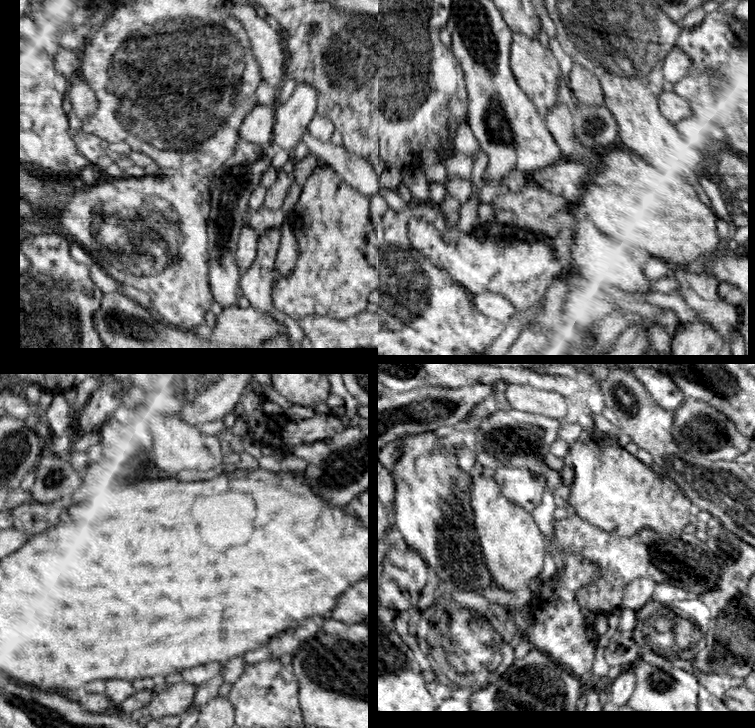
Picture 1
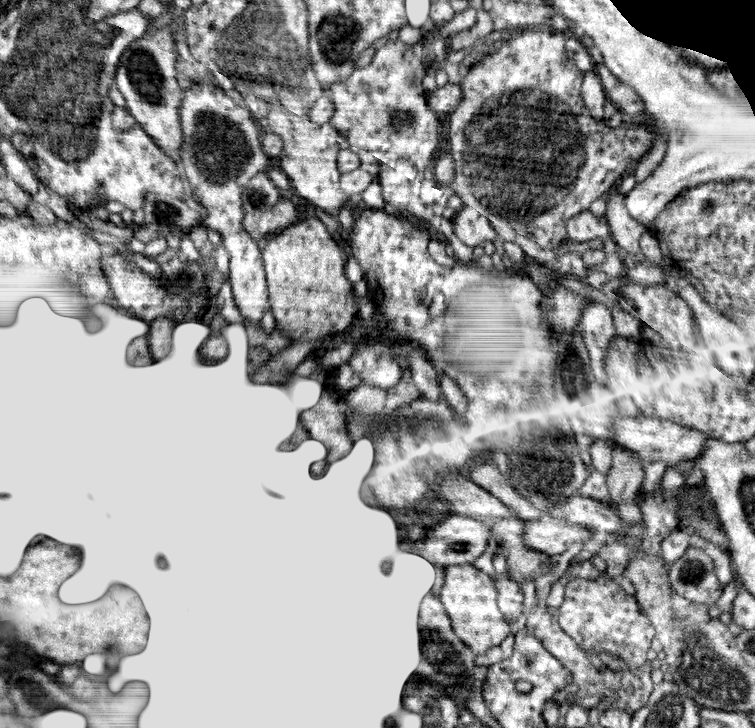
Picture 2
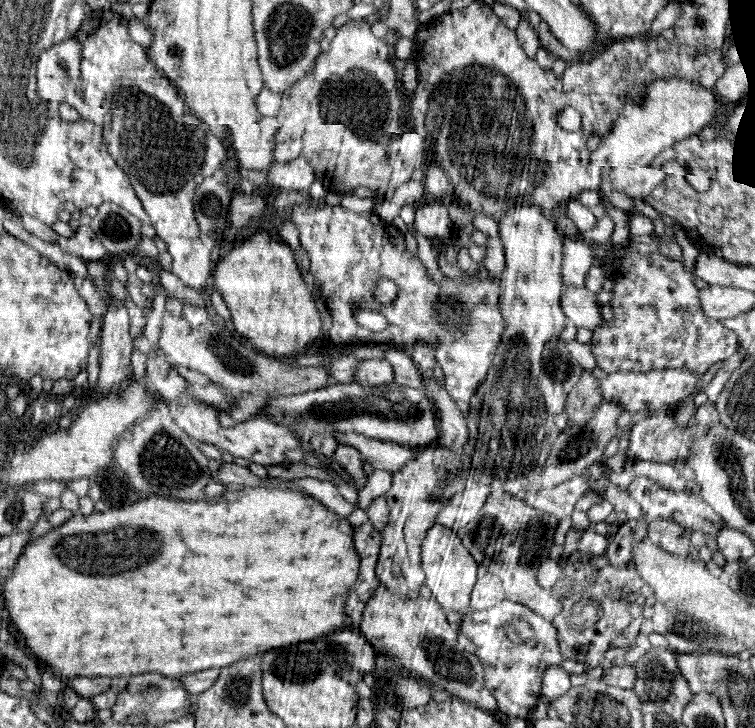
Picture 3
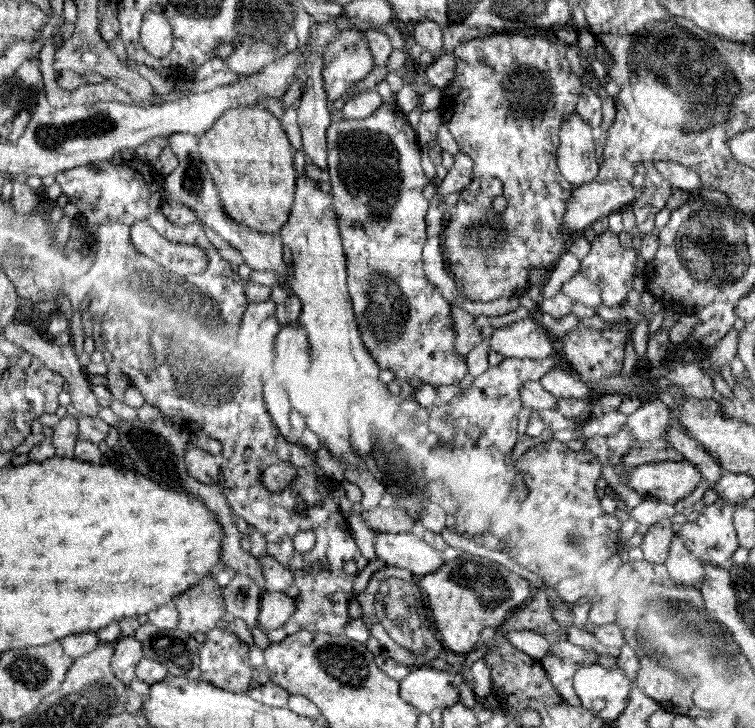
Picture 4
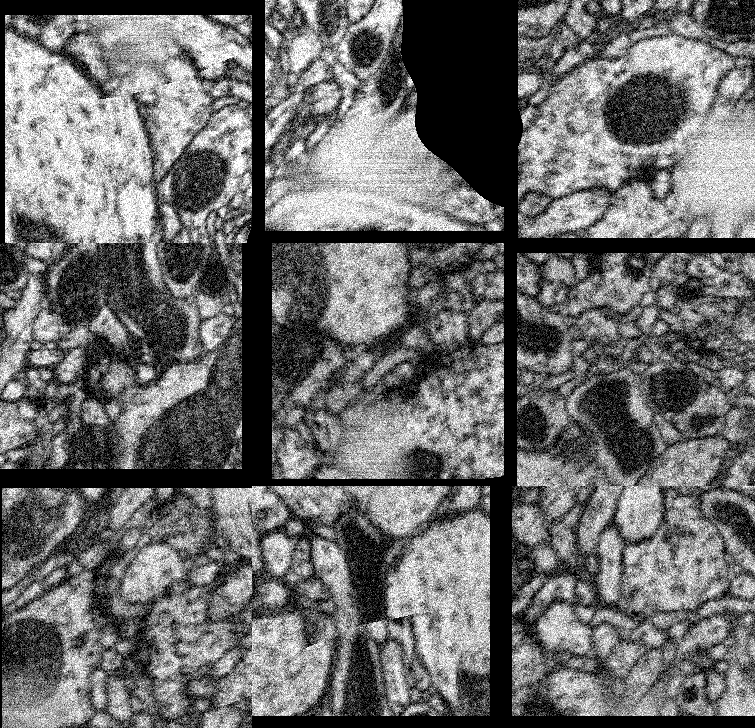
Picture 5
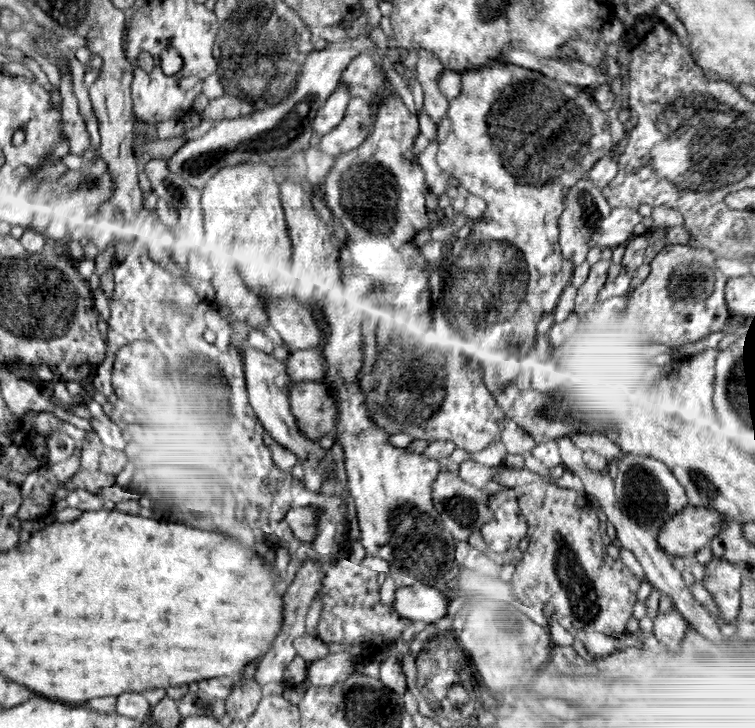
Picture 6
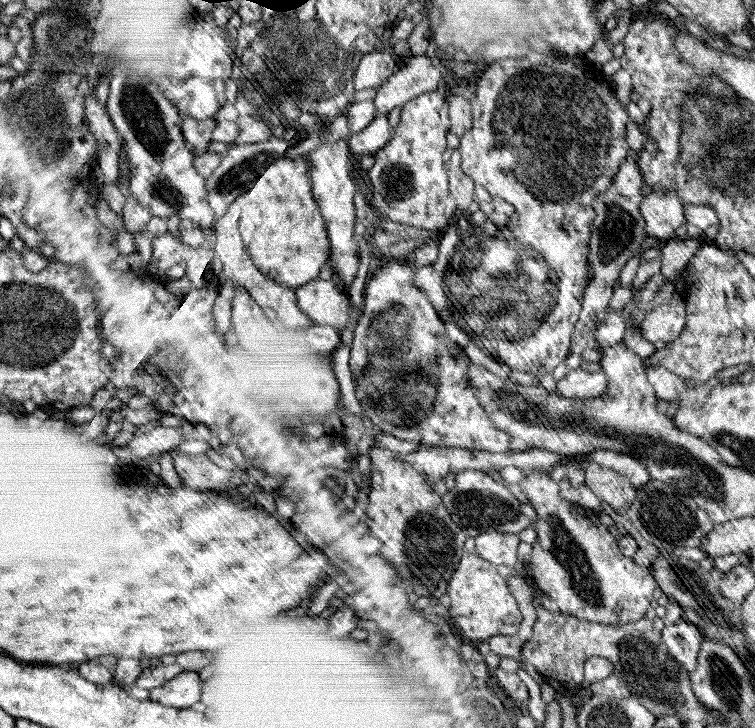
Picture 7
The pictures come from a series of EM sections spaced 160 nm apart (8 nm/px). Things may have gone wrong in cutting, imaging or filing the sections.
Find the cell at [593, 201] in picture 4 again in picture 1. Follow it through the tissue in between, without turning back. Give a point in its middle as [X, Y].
[292, 120]

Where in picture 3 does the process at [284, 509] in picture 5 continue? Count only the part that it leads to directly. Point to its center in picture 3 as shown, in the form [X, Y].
[348, 256]

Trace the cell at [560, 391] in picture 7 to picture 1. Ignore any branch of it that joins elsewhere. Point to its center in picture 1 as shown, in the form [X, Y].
[242, 327]

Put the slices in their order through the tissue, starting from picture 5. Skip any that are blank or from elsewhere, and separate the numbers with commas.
5, 3, 2, 1, 7, 6, 4

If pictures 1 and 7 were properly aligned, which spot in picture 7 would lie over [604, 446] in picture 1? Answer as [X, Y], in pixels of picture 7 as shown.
[582, 522]

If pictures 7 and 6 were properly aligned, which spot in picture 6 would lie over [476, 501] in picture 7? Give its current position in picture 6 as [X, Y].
[475, 504]

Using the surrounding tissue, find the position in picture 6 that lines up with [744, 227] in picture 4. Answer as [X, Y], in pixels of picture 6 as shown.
[726, 266]

